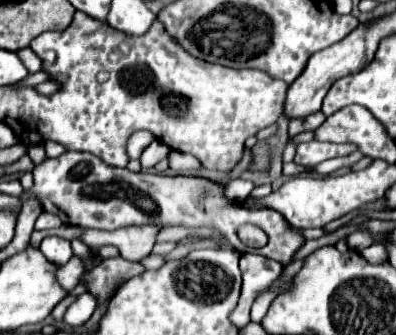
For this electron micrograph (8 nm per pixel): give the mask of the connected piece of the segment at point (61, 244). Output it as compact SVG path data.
M45 237L41 241L41 253L55 265L65 265L69 263L69 259L73 257L73 249L71 249L71 241L63 239L63 237Z

